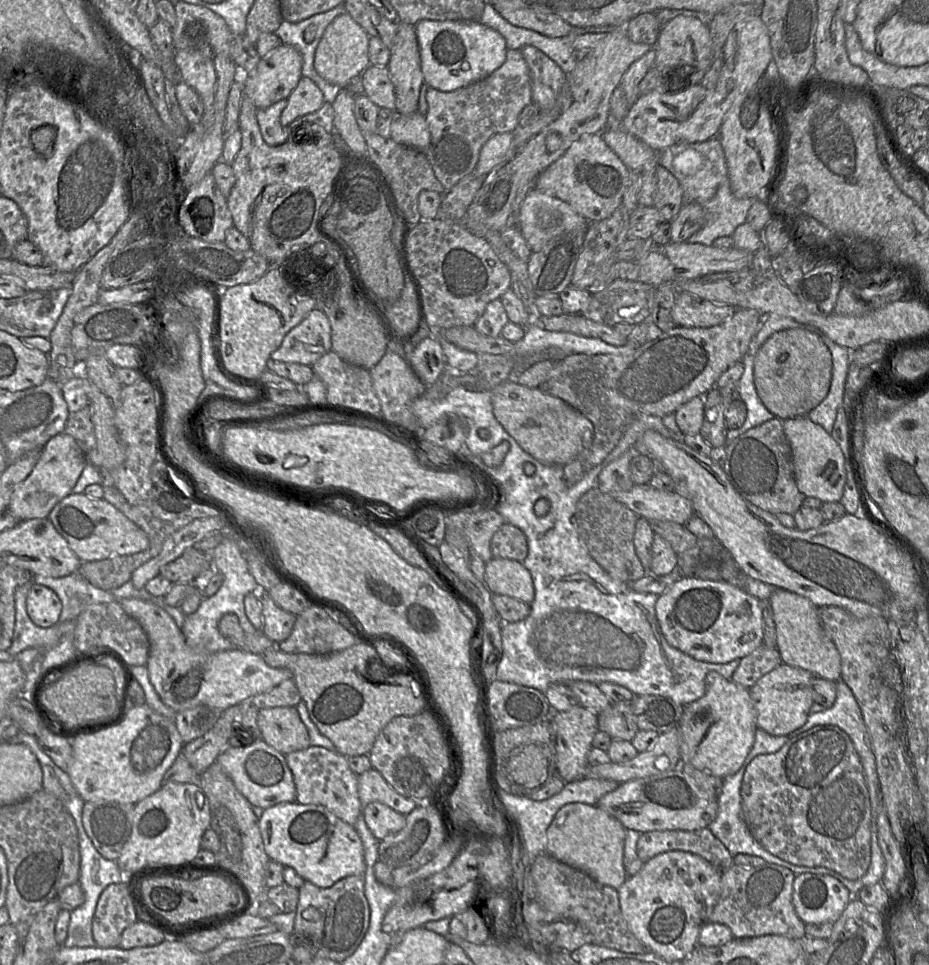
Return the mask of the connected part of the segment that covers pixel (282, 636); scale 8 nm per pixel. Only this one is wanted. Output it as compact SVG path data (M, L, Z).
M268 593L259 594L262 606L263 633L275 644L279 644L290 636L297 616L279 607Z

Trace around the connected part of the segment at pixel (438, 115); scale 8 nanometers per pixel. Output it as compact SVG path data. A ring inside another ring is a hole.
M508 49L503 65L486 78L450 92L443 92L429 86L426 100L428 104L426 120L431 141L425 155L446 193L463 177L474 171L480 150L486 141L497 133L513 132L516 129L520 113L533 100L530 70L519 49Z

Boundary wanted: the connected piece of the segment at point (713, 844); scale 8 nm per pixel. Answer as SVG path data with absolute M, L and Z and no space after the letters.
M708 827L695 831L650 831L642 833L637 841L637 856L644 863L657 854L673 850L699 855L721 873L733 865L733 856Z

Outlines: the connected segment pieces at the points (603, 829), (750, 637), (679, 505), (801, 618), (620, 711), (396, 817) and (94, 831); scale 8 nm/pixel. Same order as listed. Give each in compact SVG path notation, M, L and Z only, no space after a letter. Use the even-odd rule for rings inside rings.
M569 803L557 811L547 829L546 853L560 862L585 872L597 882L618 889L628 877L623 865L625 836L625 827L597 805Z
M691 576L680 577L673 586L659 595L656 617L667 642L692 658L709 663L725 664L740 660L763 644L761 601L724 581L703 580Z
M649 483L646 485L635 484L629 491L620 492L614 497L636 513L639 518L646 518L647 520L656 519L686 525L695 514L692 502L689 499L681 496L676 491L666 492L655 489Z
M777 588L769 598L776 627L777 650L782 663L809 671L814 676L830 681L841 680L840 654L824 631L818 615L818 607L807 598Z
M630 702L611 703L598 714L598 728L612 739L631 741L639 732Z
M380 802L364 806L362 815L367 827L378 840L396 834L406 824L406 816Z
M107 800L85 802L82 824L102 857L116 861L131 833L135 804Z

